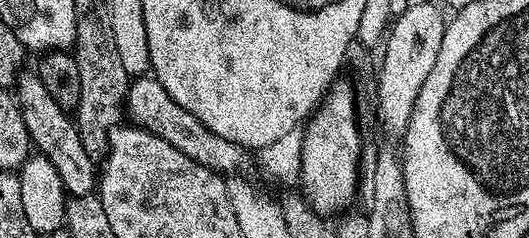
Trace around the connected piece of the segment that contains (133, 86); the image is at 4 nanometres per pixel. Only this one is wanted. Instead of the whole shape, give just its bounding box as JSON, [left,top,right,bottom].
[127,76,243,172]

